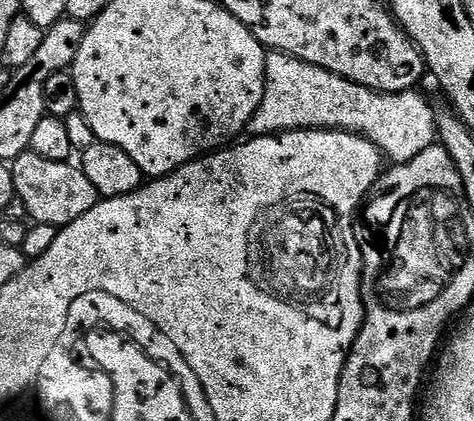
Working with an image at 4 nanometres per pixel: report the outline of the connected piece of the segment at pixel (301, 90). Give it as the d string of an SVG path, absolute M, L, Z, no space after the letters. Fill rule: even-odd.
M271 51L265 63L265 91L249 126L256 137L270 133L288 133L294 129L338 129L367 137L392 162L403 164L434 144L434 108L416 90L379 93L364 85L346 81L336 73L291 57L288 53Z

